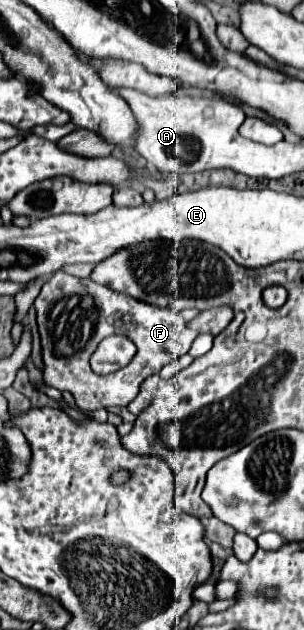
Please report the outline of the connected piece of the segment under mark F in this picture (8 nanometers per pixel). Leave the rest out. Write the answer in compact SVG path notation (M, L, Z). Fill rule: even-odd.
M57 271L43 283L33 307L37 311L43 349L43 381L59 391L69 391L81 411L113 405L125 407L139 393L141 383L149 375L159 373L165 365L185 355L199 335L197 331L189 331L183 317L171 307L153 307L91 279L77 279L63 271ZM125 315L129 317L129 323L123 323ZM107 335L129 337L137 345L137 355L127 367L103 377L91 371L89 357Z

